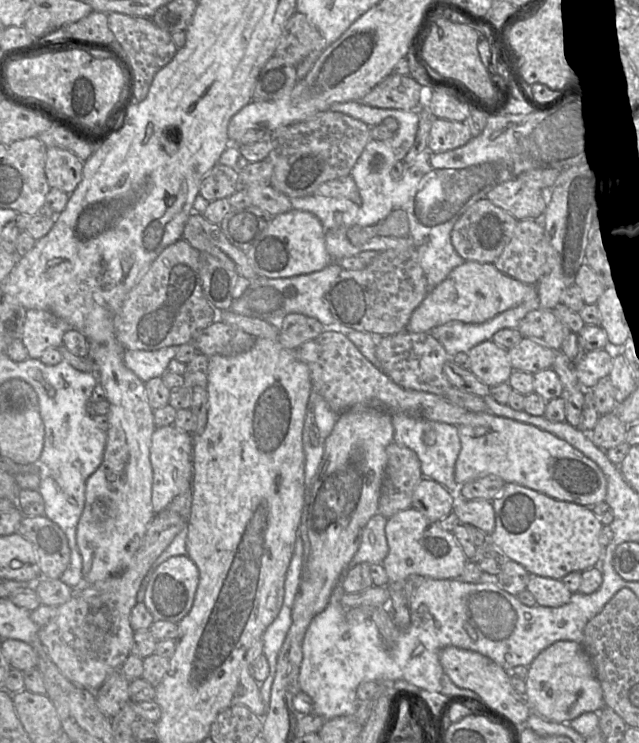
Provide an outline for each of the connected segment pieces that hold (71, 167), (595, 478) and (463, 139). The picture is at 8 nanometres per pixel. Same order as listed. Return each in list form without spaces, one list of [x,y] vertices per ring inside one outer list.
[[[47,147],[45,174],[49,186],[67,194],[73,193],[82,180],[83,164],[67,150]]]
[[[485,411],[468,412],[464,416],[464,423],[458,426],[458,433],[461,450],[455,463],[454,478],[459,486],[480,477],[497,476],[505,483],[515,483],[557,500],[588,507],[606,499],[607,480],[600,467],[570,443],[548,431]]]
[[[434,118],[428,137],[428,149],[446,152],[465,145],[472,138],[466,122]]]

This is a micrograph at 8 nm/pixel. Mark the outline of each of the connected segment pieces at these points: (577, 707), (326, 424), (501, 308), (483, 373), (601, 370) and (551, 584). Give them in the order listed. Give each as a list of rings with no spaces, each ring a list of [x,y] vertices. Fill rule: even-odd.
[[[563,640],[543,650],[528,667],[526,699],[533,713],[555,723],[570,723],[587,712],[598,713],[605,707],[603,690],[597,679],[595,668],[582,644]]]
[[[312,390],[302,432],[305,486],[308,491],[311,490],[313,478],[323,458],[325,441],[331,434],[337,419],[338,414],[330,409],[317,391]]]
[[[465,261],[454,268],[445,280],[429,290],[412,313],[405,330],[411,333],[429,332],[451,321],[483,323],[536,297],[536,294],[536,285],[524,284],[500,272],[493,263]]]
[[[492,339],[471,348],[467,355],[470,371],[489,387],[508,382],[513,367],[508,350],[496,344]]]
[[[604,350],[588,351],[575,366],[579,385],[583,389],[592,389],[598,381],[610,374],[612,357]]]
[[[530,574],[527,590],[543,607],[560,607],[567,604],[572,596],[562,580]]]

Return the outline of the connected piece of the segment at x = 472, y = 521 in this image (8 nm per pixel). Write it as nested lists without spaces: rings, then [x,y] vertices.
[[[460,499],[453,508],[464,525],[473,525],[490,535],[495,528],[495,511],[491,501],[486,499]]]

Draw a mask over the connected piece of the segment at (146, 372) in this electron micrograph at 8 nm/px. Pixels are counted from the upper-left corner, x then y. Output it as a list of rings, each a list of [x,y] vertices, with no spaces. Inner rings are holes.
[[[169,346],[155,351],[125,351],[124,364],[146,383],[153,378],[161,378],[177,352],[178,346]]]

